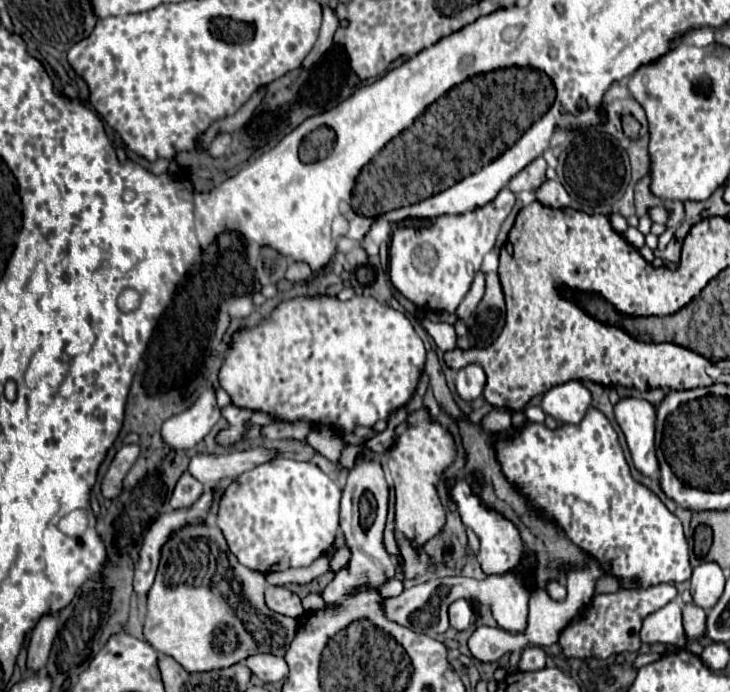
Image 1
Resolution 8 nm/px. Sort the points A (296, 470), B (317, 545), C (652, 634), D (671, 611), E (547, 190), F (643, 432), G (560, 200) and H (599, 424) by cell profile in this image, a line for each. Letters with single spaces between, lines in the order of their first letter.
A B
C D
E G
F
H

